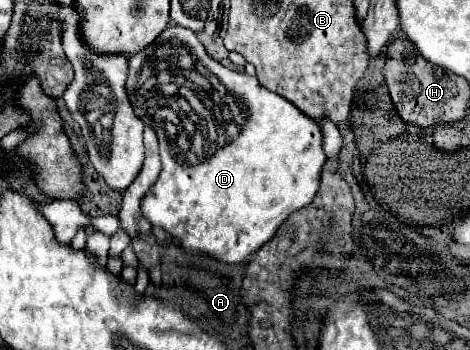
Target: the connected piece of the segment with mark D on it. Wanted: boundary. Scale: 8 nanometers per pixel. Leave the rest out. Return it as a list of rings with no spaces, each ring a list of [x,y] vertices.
[[[167,26],[159,36],[157,42],[149,44],[147,48],[143,48],[141,52],[133,54],[129,58],[129,78],[127,78],[127,94],[129,100],[135,108],[135,114],[139,118],[145,120],[145,124],[149,124],[151,128],[155,128],[157,136],[159,136],[159,148],[161,148],[161,162],[163,162],[163,170],[159,180],[153,184],[153,188],[147,192],[147,196],[143,198],[143,206],[141,212],[143,216],[153,224],[153,226],[161,226],[165,228],[165,232],[169,232],[171,236],[175,236],[181,246],[191,252],[191,250],[201,250],[201,252],[209,252],[213,254],[217,260],[235,264],[235,262],[243,262],[247,260],[253,252],[257,252],[265,242],[269,242],[277,228],[299,208],[307,206],[311,202],[311,198],[315,198],[317,190],[319,190],[319,178],[321,178],[321,168],[325,164],[325,150],[323,150],[323,132],[321,126],[309,118],[307,114],[303,114],[293,102],[287,102],[283,96],[267,90],[265,86],[259,84],[259,80],[255,76],[249,76],[245,72],[237,72],[237,70],[229,70],[227,66],[215,62],[205,46],[199,42],[197,34],[193,30],[181,28],[181,26]]]

